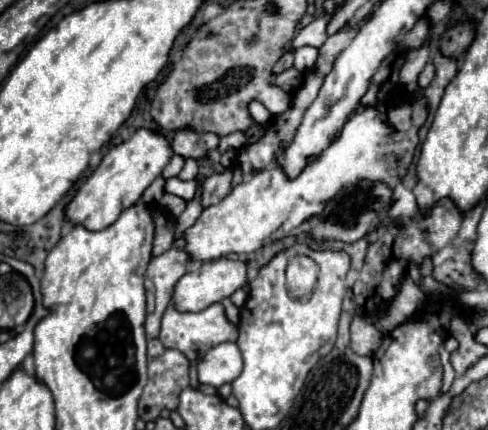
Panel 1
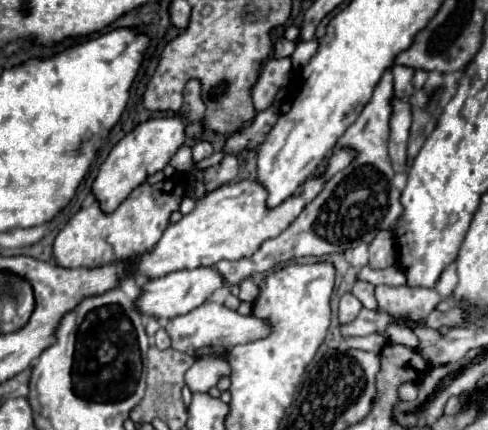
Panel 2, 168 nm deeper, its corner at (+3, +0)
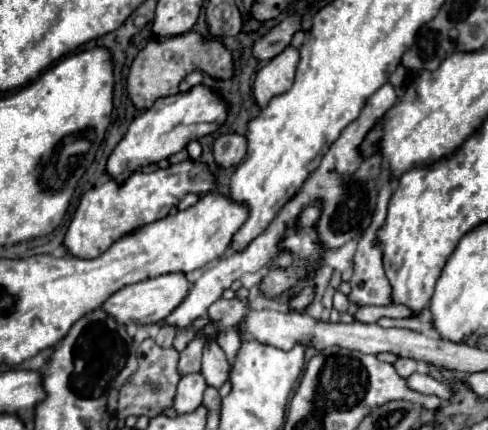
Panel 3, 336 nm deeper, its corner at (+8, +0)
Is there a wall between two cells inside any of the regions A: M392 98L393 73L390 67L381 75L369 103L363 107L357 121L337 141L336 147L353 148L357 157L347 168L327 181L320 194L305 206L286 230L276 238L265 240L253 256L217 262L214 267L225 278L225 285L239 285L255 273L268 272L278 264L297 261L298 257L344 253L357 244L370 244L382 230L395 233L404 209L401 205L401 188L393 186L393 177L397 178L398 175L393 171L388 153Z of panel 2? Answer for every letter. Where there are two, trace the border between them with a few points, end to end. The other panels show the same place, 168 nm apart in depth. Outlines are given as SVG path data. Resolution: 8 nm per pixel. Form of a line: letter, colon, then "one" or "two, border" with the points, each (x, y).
A: one

